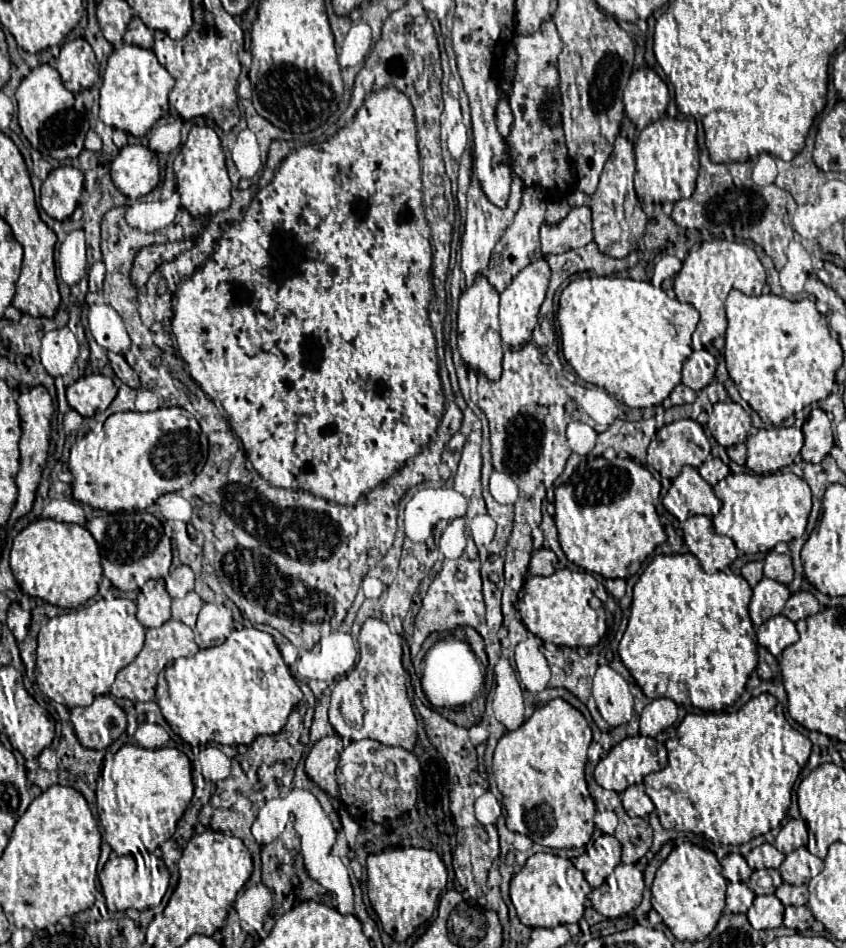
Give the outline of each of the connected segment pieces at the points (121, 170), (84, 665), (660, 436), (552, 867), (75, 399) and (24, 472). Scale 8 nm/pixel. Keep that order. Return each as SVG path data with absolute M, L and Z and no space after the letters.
M145 146L121 148L111 164L111 178L131 200L149 194L161 178L155 152Z
M103 598L43 624L37 637L35 668L41 692L67 708L89 706L95 696L109 694L115 674L137 658L145 642L145 626L137 622L135 610L133 600Z
M675 420L671 424L665 424L661 430L657 430L655 438L649 444L649 454L647 454L647 462L663 476L663 478L677 478L681 468L685 464L699 468L711 454L711 444L703 432L703 428L699 422L695 420Z
M537 852L527 858L525 866L511 880L511 900L517 916L531 928L553 928L559 924L573 924L583 918L585 898L591 892L583 872L579 872L571 860L555 854Z
M103 374L81 376L71 386L67 386L69 406L75 408L83 418L91 418L97 412L103 412L115 396L117 388L113 380Z
M35 386L35 388L25 388L17 394L17 404L19 404L19 414L21 414L21 428L23 428L23 436L21 436L21 470L17 474L17 488L19 488L19 496L17 496L17 504L11 512L11 520L9 526L25 516L31 508L33 508L33 500L35 500L35 490L39 486L41 480L41 472L45 468L47 462L47 452L49 452L49 434L51 434L51 418L53 418L53 400L49 396L49 392L43 386Z

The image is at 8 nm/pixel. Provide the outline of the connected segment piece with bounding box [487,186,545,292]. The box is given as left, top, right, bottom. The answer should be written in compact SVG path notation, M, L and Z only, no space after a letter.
M541 186L523 188L521 206L519 206L513 222L507 226L507 232L497 242L493 256L491 256L491 262L489 262L487 278L499 292L503 292L503 288L507 288L507 284L511 282L511 276L515 276L527 264L531 264L531 260L537 260L541 256L541 252L539 252L539 228L543 224L543 216L545 216L543 188Z

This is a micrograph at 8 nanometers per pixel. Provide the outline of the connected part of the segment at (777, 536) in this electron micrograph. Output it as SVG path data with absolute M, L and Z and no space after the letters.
M793 472L772 474L729 474L715 484L715 496L723 502L713 526L719 534L729 536L743 552L769 552L779 542L791 542L805 534L812 509L812 493L807 482Z

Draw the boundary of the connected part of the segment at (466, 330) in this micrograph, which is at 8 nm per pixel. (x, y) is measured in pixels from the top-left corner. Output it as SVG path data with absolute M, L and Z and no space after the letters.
M477 274L471 286L465 286L459 298L459 354L465 364L477 372L487 372L491 380L499 378L501 372L501 336L499 336L499 292L487 282L483 274Z

